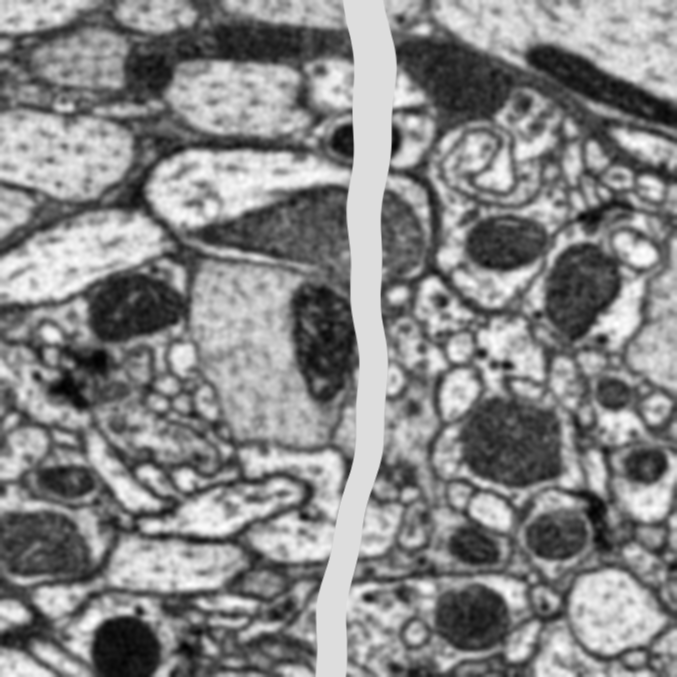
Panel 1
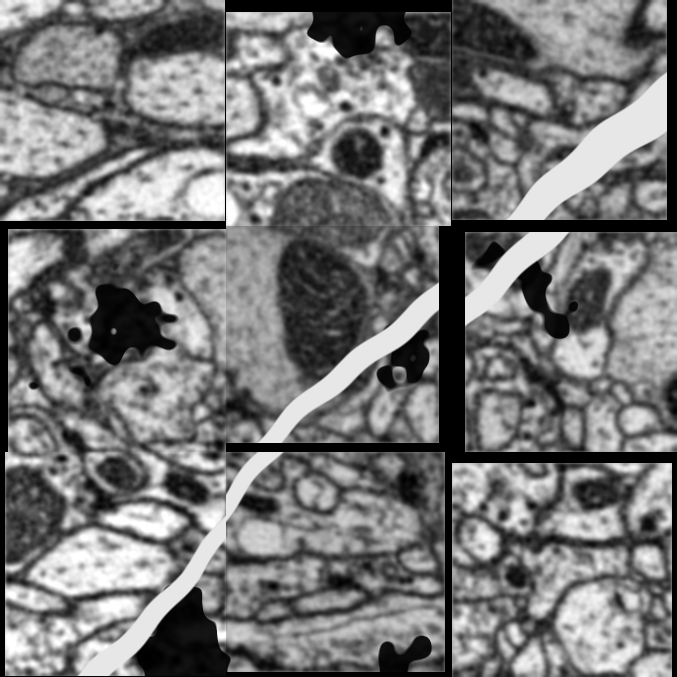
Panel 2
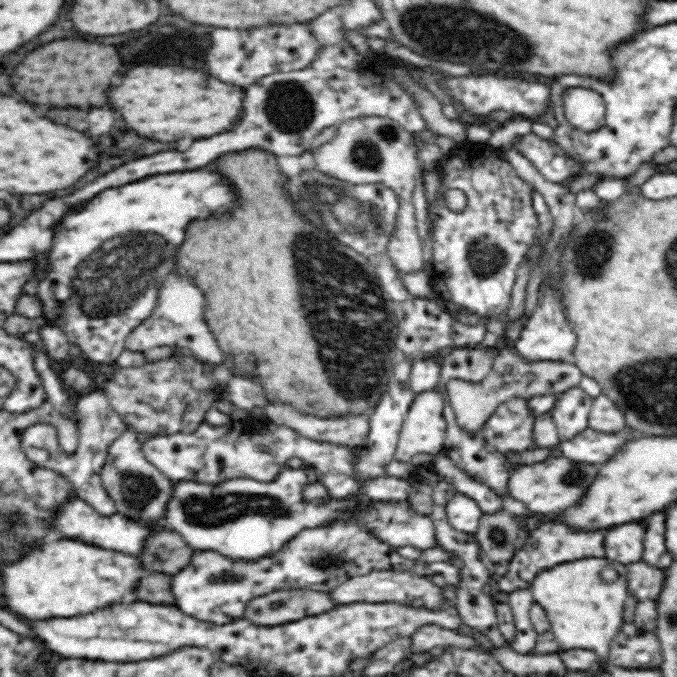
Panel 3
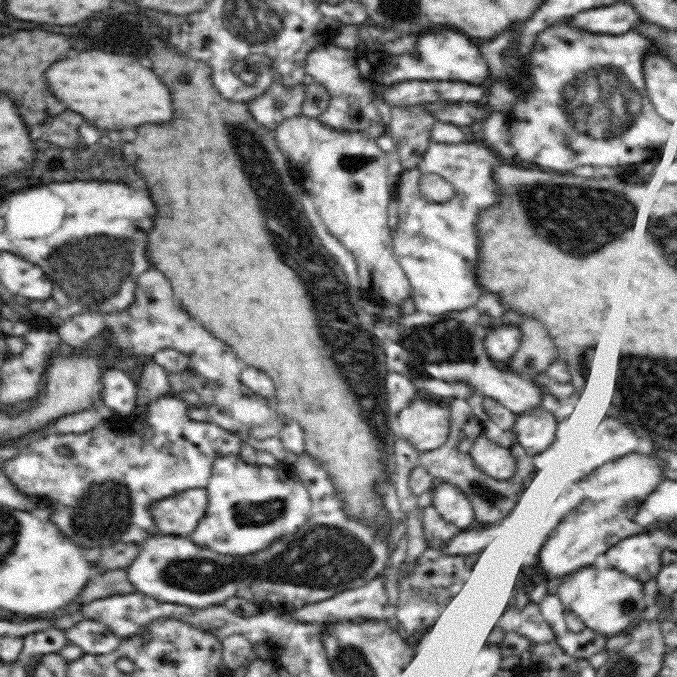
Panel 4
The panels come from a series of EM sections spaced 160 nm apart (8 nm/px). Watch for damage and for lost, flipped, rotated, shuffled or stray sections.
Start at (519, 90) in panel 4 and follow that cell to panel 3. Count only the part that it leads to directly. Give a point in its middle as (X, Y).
(649, 72)

